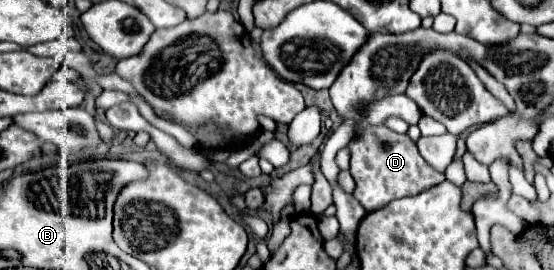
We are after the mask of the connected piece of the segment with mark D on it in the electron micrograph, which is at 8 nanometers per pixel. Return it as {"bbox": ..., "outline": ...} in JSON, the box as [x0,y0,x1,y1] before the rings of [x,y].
{"bbox":[348,126,444,212],"outline":[[[364,126],[358,128],[356,136],[348,144],[350,148],[350,174],[356,182],[354,198],[368,210],[374,212],[384,208],[388,202],[404,196],[416,196],[440,182],[444,174],[434,170],[420,154],[408,134],[398,134],[386,126]]]}

